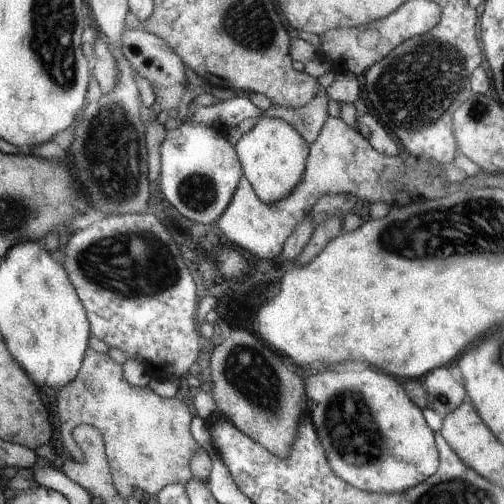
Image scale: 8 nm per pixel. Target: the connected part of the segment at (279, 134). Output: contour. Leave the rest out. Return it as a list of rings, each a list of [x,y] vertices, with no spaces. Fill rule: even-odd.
[[[260,116],[256,126],[242,135],[235,149],[243,176],[250,181],[258,198],[262,202],[273,203],[288,196],[302,180],[309,146],[300,133],[285,120]]]

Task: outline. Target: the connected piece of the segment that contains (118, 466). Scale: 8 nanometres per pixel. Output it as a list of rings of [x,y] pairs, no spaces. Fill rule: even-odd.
[[[90,347],[86,349],[78,374],[57,390],[57,406],[63,446],[75,461],[82,462],[85,456],[74,440],[73,430],[80,425],[92,425],[102,433],[105,455],[113,474],[113,481],[123,499],[127,500],[128,496],[133,496],[135,489],[157,495],[167,484],[187,483],[194,478],[190,461],[199,452],[200,446],[191,433],[190,425],[195,416],[190,412],[188,405],[175,396],[161,397],[148,385],[135,387],[129,384],[124,379],[122,363],[112,360],[108,353],[97,352]]]

